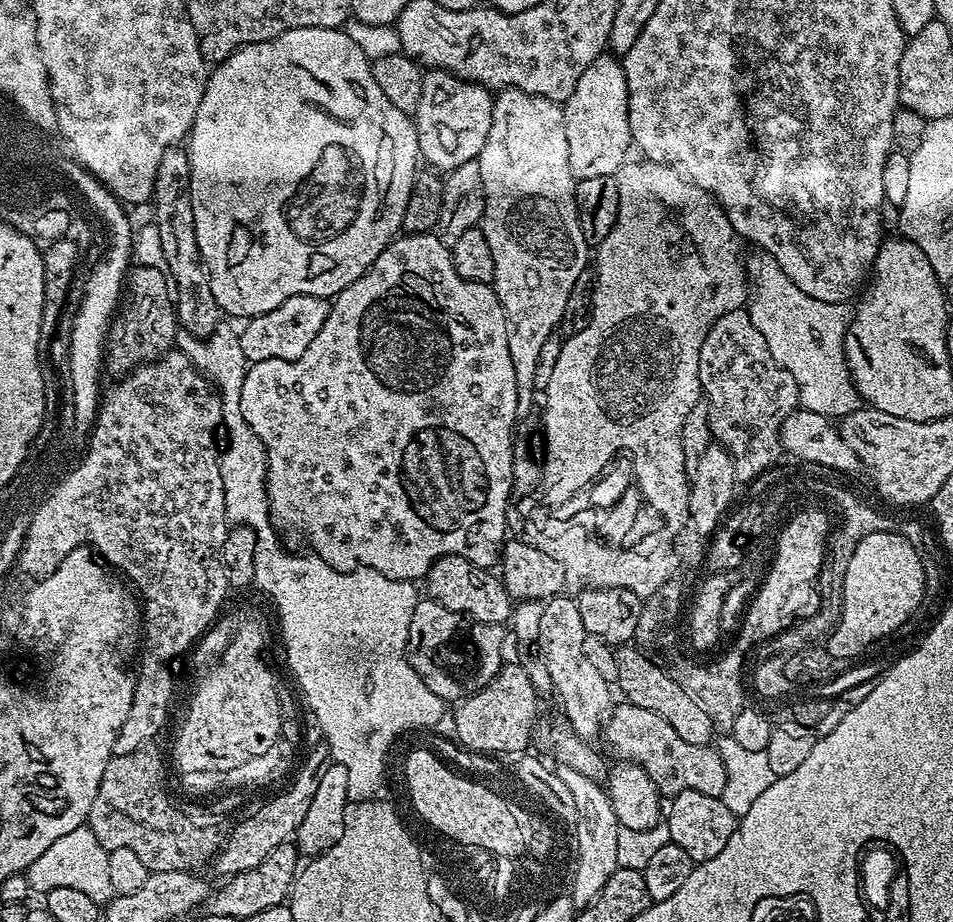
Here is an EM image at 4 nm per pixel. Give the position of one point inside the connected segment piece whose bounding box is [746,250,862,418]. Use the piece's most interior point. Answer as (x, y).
(806, 337)

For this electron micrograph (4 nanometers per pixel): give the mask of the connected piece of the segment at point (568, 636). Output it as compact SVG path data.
M568 594L556 595L541 608L544 609L540 612L540 623L536 630L540 639L540 654L546 662L546 670L550 670L552 692L560 699L572 731L579 736L592 738L595 732L597 735L602 722L600 704L608 700L609 681L603 680L590 667L590 662L586 662L586 654L582 654L582 642L586 633L573 597Z

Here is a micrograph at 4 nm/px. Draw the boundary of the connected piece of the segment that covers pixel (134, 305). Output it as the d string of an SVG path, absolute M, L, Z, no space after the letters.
M141 263L126 277L122 299L108 325L106 333L106 372L112 378L123 378L133 368L159 360L165 352L173 351L178 319L174 300L167 294L164 275L150 265Z

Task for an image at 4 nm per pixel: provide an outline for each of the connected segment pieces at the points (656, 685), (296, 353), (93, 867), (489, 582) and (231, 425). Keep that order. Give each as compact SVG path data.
M631 643L621 644L615 649L616 661L618 662L618 678L615 683L624 691L623 699L634 706L642 706L642 710L650 710L658 714L658 718L666 718L670 722L670 727L679 734L686 742L694 742L694 746L703 744L711 745L714 740L714 731L710 716L702 710L702 706L695 700L682 686L678 686L668 674L664 672L663 667L647 651L640 651Z
M295 296L286 298L282 306L274 306L261 316L253 316L243 329L239 329L242 354L248 362L257 364L267 360L297 360L306 354L306 346L314 342L318 330L322 330L322 322L328 317L329 301L322 296Z
M87 826L70 830L70 834L62 834L58 842L52 843L28 867L28 887L33 893L46 894L50 890L58 890L58 886L70 886L74 890L84 891L88 897L94 898L94 902L107 905L114 895L110 886L108 853L108 849L98 842L98 838L94 838Z
M439 556L428 572L426 583L427 599L436 601L444 608L460 612L483 624L507 625L514 601L508 596L500 576L495 571L480 568L461 556Z
M224 384L223 388L228 388L228 418L222 422L226 432L228 430L228 449L219 453L224 511L230 514L233 521L243 522L245 525L269 523L268 489L264 482L264 475L268 472L268 459L264 456L264 447L254 430L250 430L250 426L242 418L240 405L236 403L236 384Z

